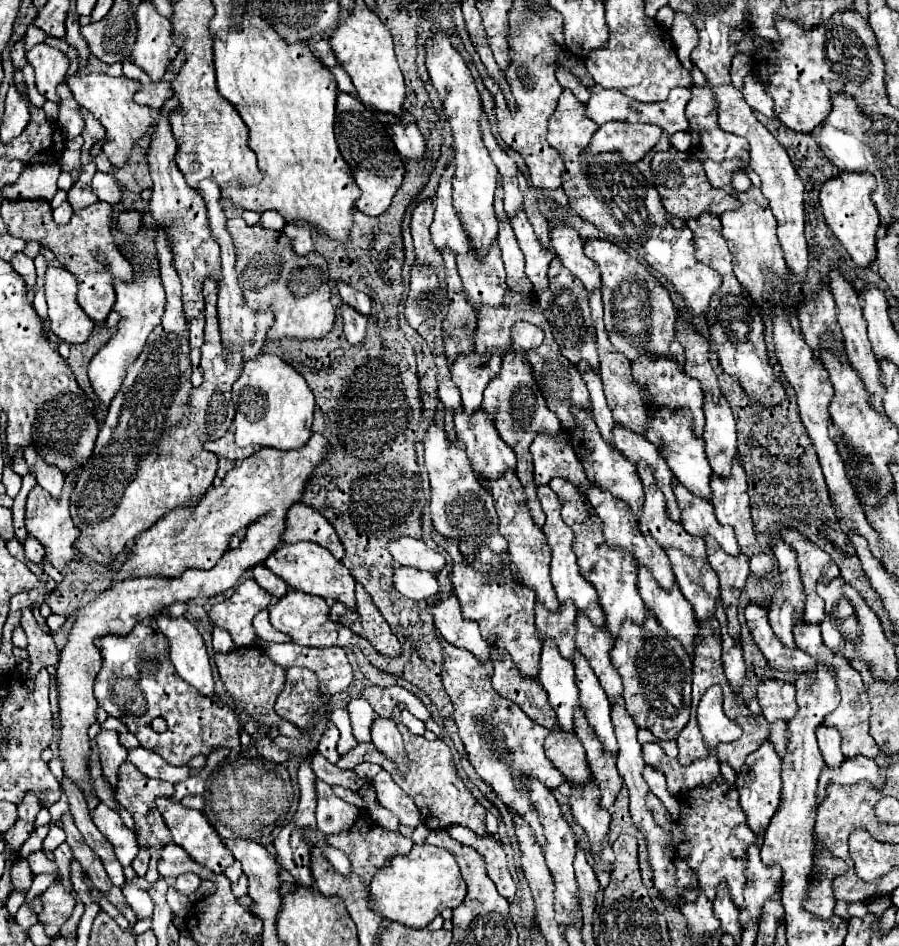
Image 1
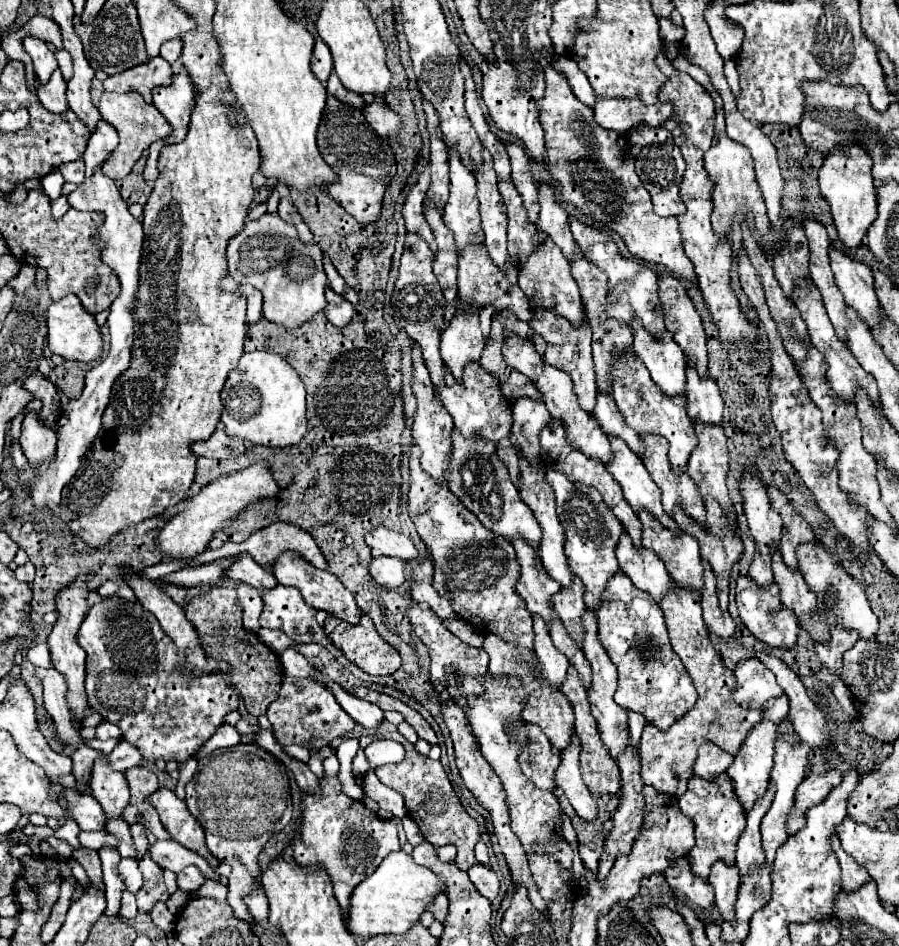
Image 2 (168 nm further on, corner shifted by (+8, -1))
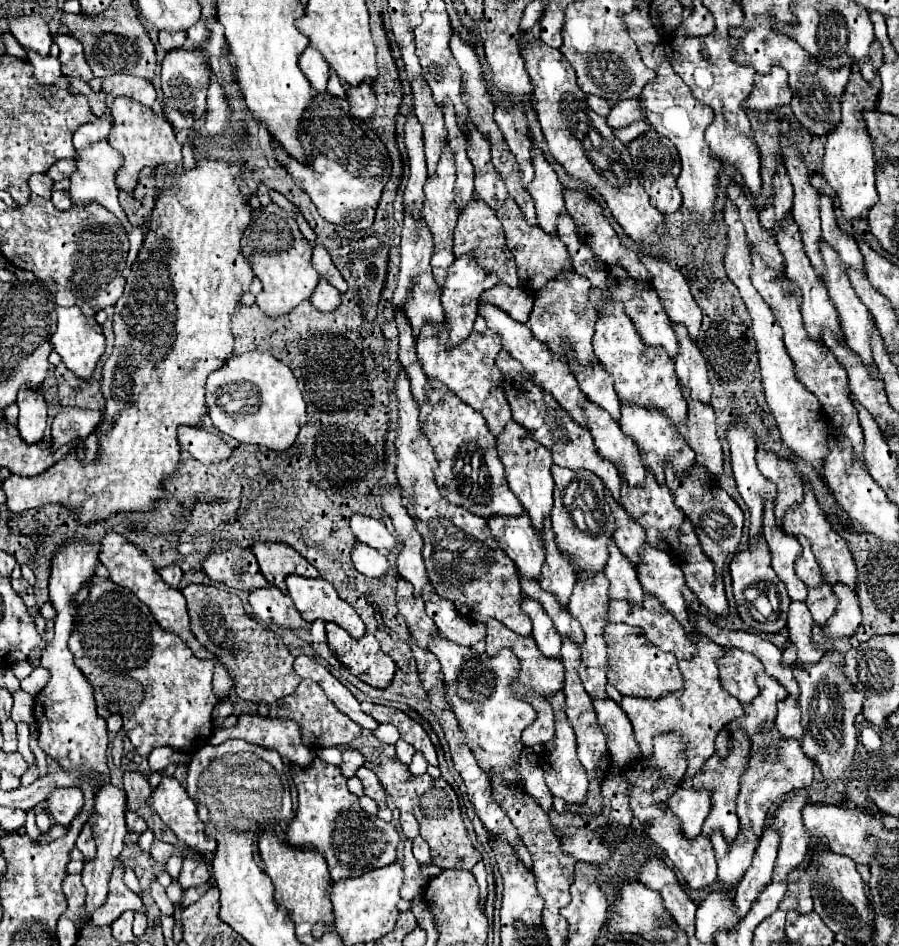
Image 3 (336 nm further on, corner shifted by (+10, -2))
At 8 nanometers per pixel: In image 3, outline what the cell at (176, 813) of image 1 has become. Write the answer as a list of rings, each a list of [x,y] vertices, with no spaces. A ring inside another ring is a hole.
[[[165,776],[161,784],[153,790],[149,806],[161,816],[161,820],[179,836],[183,844],[195,848],[197,852],[215,852],[217,844],[205,836],[203,822],[197,816],[195,802],[187,796],[185,788],[173,778]]]

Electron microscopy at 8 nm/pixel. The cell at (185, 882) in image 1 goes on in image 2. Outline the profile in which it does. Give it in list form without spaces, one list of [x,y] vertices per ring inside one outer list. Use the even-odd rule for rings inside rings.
[[[185,867],[181,873],[177,873],[177,887],[181,891],[187,891],[187,893],[193,893],[201,887],[201,883],[205,881],[205,877],[201,875],[201,871],[197,867]]]

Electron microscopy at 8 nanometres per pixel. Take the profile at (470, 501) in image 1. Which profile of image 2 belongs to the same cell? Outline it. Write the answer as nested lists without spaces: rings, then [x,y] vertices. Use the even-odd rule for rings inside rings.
[[[413,343],[413,393],[417,397],[417,411],[415,411],[415,423],[413,423],[413,441],[421,451],[421,467],[425,473],[431,475],[437,483],[445,483],[447,473],[447,461],[451,457],[451,431],[453,431],[453,419],[447,413],[447,409],[441,405],[441,401],[435,397],[433,383],[429,379],[429,371],[423,363],[419,345]]]

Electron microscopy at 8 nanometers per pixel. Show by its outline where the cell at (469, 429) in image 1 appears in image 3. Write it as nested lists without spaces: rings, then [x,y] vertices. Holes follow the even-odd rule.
[[[423,324],[419,334],[417,356],[423,364],[427,376],[439,378],[453,394],[457,394],[465,404],[473,410],[481,412],[487,420],[487,426],[493,436],[501,434],[505,424],[511,420],[511,408],[503,394],[503,376],[501,370],[495,366],[495,356],[501,350],[501,338],[493,330],[485,330],[479,334],[473,330],[473,336],[465,340],[465,344],[457,344],[457,348],[445,348],[445,336],[449,334],[449,326],[441,324],[441,332],[433,328],[433,324]]]

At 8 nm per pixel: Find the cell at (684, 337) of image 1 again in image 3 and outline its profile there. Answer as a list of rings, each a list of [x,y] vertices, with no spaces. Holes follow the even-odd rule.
[[[643,252],[639,256],[651,274],[651,284],[655,286],[669,320],[685,324],[691,338],[697,338],[701,326],[701,310],[689,292],[685,276],[663,258]]]

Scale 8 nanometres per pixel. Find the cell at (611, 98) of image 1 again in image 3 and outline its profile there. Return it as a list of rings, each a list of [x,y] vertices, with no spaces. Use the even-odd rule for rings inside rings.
[[[631,98],[631,100],[617,102],[617,106],[607,116],[607,124],[611,128],[621,128],[621,126],[627,126],[627,124],[643,120],[643,118],[645,118],[645,114],[639,110],[639,100]]]

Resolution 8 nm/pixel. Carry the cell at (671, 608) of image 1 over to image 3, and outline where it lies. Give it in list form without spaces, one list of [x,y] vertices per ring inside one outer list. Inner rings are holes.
[[[605,488],[605,498],[607,504],[611,506],[611,512],[615,516],[615,542],[619,546],[619,550],[629,558],[631,564],[639,564],[639,554],[637,550],[645,544],[645,532],[643,528],[637,524],[637,520],[633,520],[633,516],[629,516],[625,512],[625,508],[621,508],[619,502],[613,500],[613,496],[609,496],[609,490]]]

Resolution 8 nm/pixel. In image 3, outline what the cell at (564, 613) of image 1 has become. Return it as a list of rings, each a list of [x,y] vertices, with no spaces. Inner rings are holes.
[[[523,512],[521,516],[491,516],[487,526],[507,556],[513,558],[517,570],[523,576],[537,580],[545,562],[545,548],[541,534],[529,520],[529,514]]]

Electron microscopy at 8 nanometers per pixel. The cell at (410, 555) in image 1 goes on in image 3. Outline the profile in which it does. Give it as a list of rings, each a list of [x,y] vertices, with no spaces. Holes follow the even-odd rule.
[[[353,514],[349,520],[351,520],[351,530],[359,542],[381,552],[389,552],[395,548],[395,538],[389,534],[383,522],[363,514]]]

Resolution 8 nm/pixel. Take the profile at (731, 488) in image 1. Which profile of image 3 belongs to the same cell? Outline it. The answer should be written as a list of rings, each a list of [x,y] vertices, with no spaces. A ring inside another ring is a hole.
[[[683,392],[687,400],[687,420],[681,424],[679,432],[685,436],[689,446],[695,450],[695,462],[705,464],[713,476],[721,474],[723,470],[723,450],[721,442],[715,434],[715,416],[709,404],[701,404]]]

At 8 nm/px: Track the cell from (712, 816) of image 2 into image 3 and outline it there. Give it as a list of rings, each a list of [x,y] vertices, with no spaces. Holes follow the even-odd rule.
[[[733,732],[729,738],[729,756],[725,756],[725,760],[721,760],[717,754],[713,754],[711,760],[705,762],[703,768],[691,780],[693,788],[697,788],[697,790],[707,788],[713,794],[711,796],[713,798],[713,810],[703,824],[703,834],[707,834],[707,836],[715,828],[719,828],[727,840],[735,840],[735,836],[739,832],[739,818],[735,812],[735,804],[737,804],[737,796],[739,796],[739,780],[741,780],[741,774],[745,772],[745,766],[747,766],[749,746],[751,744],[745,744],[745,736],[741,736],[741,732]]]

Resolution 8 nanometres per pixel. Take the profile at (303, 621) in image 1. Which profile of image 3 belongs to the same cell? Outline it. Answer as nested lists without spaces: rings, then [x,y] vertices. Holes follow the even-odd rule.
[[[275,586],[253,590],[249,594],[249,604],[253,608],[253,616],[265,626],[277,624],[285,628],[311,628],[311,624],[299,616],[293,600]]]

